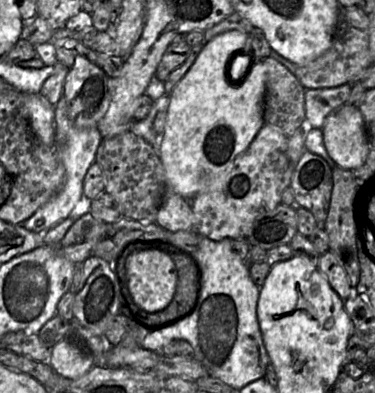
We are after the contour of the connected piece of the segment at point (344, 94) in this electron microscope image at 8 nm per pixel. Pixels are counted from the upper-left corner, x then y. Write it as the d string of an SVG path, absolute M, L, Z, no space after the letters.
M351 84L333 88L306 89L305 114L308 125L321 129L327 116L347 102L351 89Z

